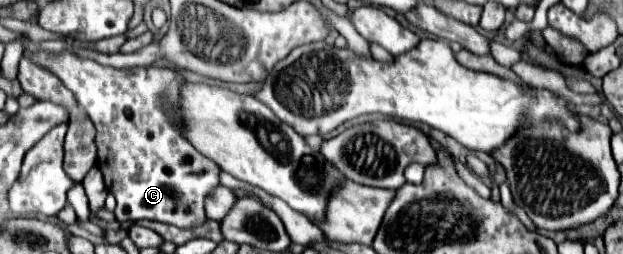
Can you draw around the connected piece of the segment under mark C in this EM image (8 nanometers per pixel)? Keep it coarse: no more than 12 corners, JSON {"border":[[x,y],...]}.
{"border":[[24,56],[94,122],[118,222],[206,222],[220,168],[178,134],[180,74]]}

